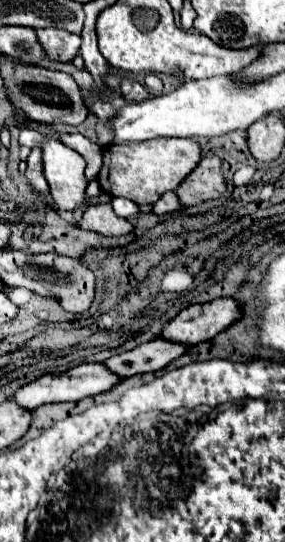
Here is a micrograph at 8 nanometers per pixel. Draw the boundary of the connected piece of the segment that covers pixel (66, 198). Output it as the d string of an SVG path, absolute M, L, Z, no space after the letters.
M55 135L45 137L41 151L43 151L43 173L57 209L73 211L75 207L83 205L87 201L85 197L87 181L83 177L85 159L71 147L63 145Z

